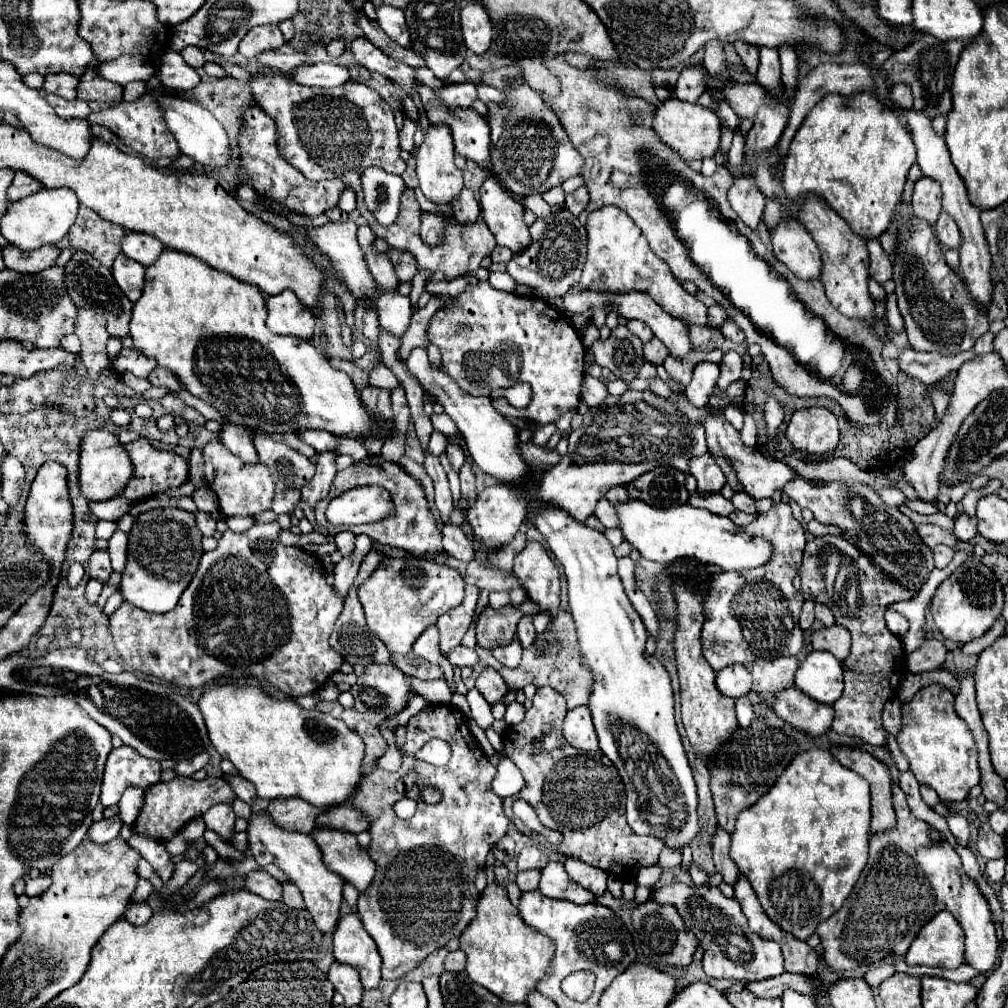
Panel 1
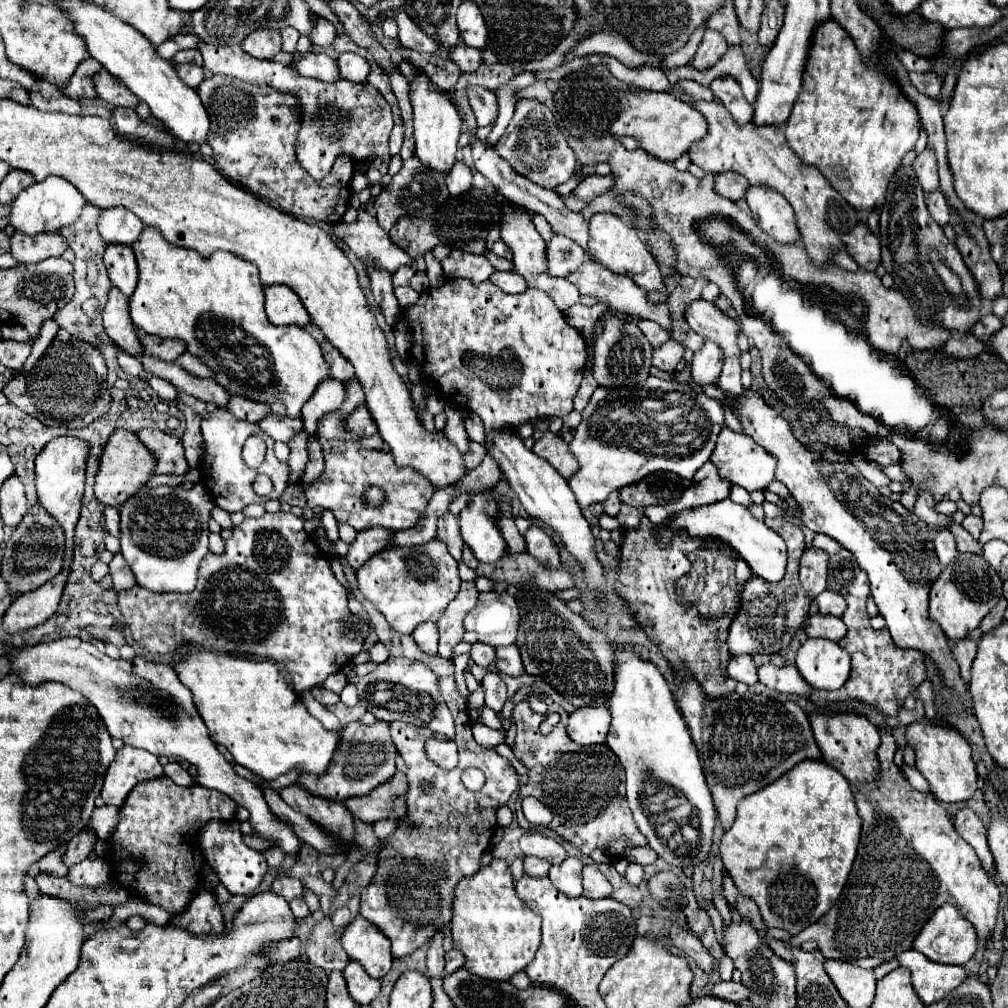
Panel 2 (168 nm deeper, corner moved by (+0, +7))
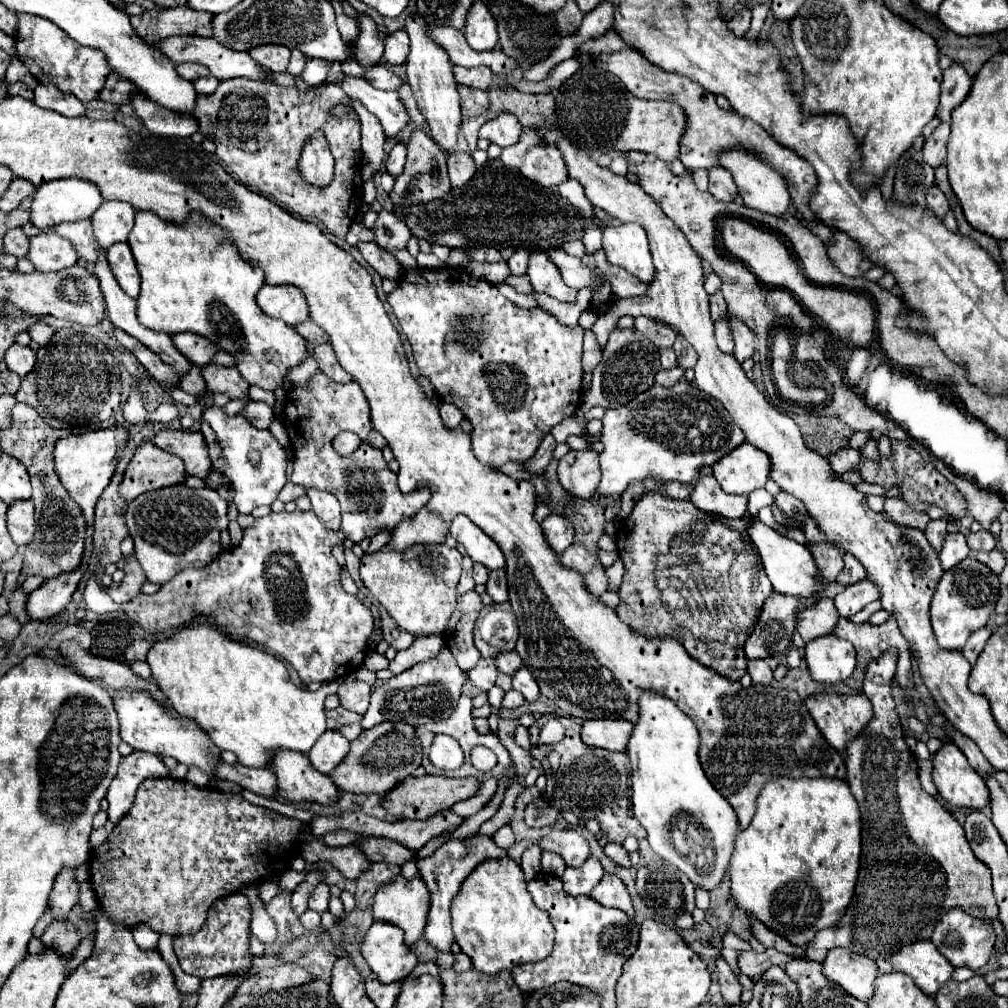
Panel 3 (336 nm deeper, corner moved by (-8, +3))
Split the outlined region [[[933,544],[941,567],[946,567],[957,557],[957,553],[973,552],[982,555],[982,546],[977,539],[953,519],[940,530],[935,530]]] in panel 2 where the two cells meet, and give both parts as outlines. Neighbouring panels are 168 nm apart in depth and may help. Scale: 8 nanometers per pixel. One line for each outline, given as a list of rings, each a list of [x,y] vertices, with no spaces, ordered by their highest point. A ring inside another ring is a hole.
[[[950,519],[942,529],[952,532],[958,553],[973,552],[976,555],[982,555],[982,546],[978,543],[977,539],[970,536],[969,532],[961,524],[953,522],[953,519]]]
[[[943,529],[935,530],[933,544],[941,567],[948,566],[957,557],[958,551],[952,532]]]

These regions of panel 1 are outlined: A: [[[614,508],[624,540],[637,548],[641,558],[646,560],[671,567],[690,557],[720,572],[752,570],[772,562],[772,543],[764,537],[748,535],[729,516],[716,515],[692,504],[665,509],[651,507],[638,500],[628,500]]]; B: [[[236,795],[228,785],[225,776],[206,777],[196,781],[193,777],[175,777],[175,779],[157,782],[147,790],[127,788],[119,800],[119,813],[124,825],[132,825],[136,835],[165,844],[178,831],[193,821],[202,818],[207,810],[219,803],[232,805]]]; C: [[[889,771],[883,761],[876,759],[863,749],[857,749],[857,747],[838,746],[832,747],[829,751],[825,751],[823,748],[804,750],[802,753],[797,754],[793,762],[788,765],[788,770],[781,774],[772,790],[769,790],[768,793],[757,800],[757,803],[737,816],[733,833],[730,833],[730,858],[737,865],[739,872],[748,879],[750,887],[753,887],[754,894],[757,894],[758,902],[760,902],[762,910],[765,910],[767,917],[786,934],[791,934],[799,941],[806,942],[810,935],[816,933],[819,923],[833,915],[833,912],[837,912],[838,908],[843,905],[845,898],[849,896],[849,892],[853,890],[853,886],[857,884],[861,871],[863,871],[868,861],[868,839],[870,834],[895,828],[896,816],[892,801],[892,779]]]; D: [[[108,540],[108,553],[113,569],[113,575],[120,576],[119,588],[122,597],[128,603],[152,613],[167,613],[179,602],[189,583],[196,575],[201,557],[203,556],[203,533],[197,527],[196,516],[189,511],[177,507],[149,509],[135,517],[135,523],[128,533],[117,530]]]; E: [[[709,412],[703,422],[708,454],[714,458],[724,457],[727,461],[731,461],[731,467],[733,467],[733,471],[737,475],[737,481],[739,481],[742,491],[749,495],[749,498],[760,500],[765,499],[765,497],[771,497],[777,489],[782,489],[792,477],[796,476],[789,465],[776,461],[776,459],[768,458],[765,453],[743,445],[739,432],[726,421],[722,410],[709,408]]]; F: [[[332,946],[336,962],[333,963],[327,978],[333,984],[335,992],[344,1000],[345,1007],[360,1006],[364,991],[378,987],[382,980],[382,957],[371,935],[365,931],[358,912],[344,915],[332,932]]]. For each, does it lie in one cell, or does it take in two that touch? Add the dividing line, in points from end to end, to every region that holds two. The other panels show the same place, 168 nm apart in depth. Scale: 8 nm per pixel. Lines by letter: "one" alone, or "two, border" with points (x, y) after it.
A: one
B: two, border (144, 790), (142, 804), (132, 825)
C: two, border (830, 750), (838, 762), (856, 772), (868, 783), (870, 833)
D: two, border (128, 534), (125, 566), (120, 575)
E: one
F: two, border (336, 962), (354, 966), (358, 970), (361, 984), (366, 989)

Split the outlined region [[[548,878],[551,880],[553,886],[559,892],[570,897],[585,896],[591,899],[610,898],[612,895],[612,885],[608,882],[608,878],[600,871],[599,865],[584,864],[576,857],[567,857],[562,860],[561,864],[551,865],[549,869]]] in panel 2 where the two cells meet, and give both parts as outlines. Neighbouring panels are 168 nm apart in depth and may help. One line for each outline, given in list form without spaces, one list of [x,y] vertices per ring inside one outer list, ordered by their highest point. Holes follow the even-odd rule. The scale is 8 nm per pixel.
[[[567,857],[561,864],[551,865],[548,878],[559,892],[570,897],[583,895],[582,868],[584,862],[576,857]]]
[[[596,863],[584,864],[584,868],[582,868],[582,888],[582,896],[586,898],[610,898],[612,895],[612,885]]]

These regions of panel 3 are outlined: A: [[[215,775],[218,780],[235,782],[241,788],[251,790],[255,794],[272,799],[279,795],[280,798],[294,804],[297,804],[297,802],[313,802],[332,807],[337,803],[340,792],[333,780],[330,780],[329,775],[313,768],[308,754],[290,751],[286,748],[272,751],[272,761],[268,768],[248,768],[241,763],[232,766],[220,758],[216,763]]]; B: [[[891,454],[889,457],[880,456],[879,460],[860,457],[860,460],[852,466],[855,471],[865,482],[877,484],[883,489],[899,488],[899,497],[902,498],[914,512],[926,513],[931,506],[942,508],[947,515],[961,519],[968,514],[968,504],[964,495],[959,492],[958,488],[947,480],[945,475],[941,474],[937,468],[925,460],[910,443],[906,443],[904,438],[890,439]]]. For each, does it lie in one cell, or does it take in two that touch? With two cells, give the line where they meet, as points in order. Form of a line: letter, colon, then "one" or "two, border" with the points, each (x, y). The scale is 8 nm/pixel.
A: two, border (267, 768), (275, 776), (276, 794)
B: one

